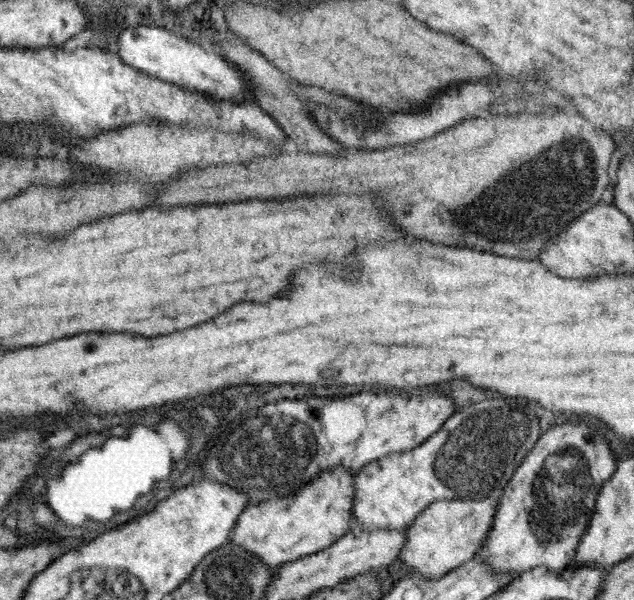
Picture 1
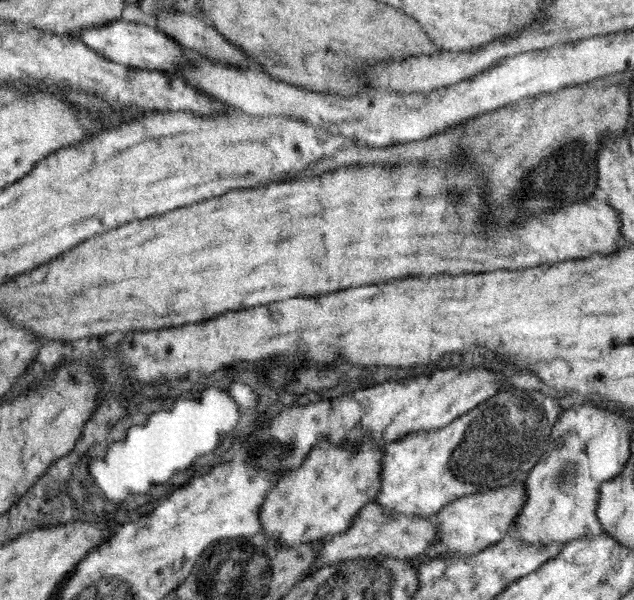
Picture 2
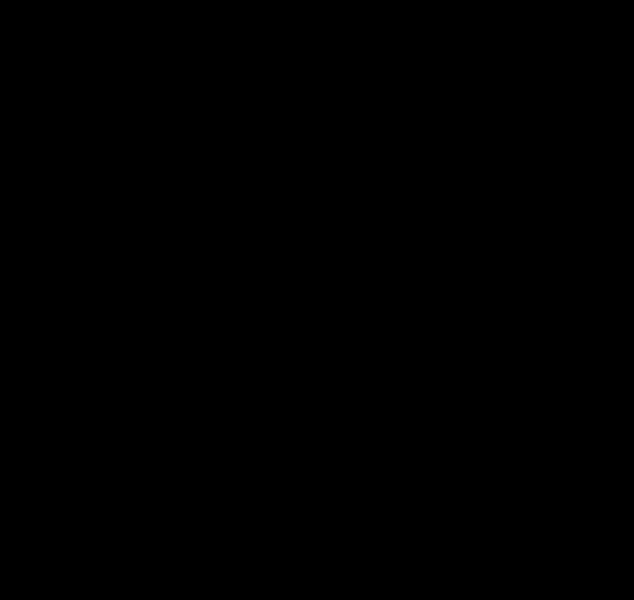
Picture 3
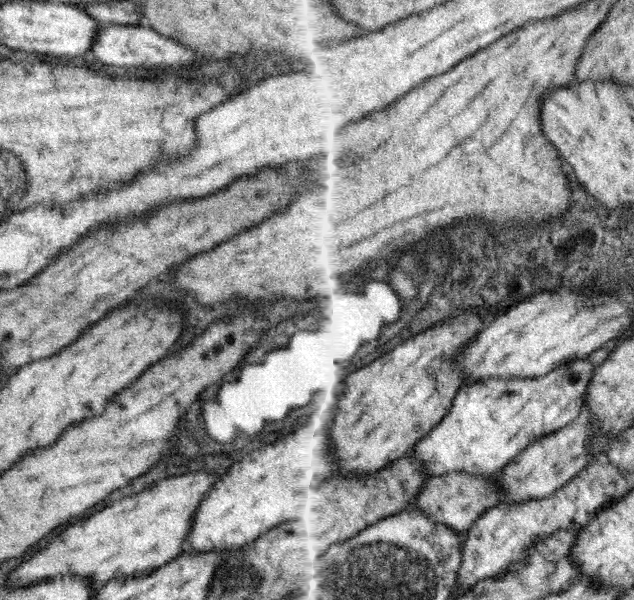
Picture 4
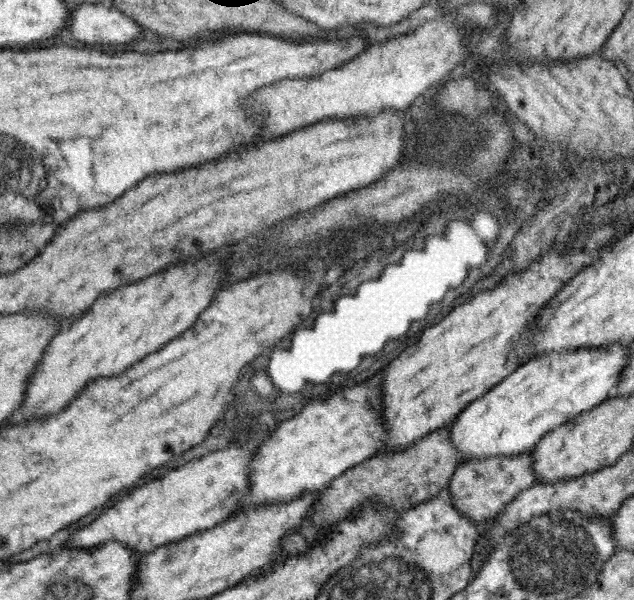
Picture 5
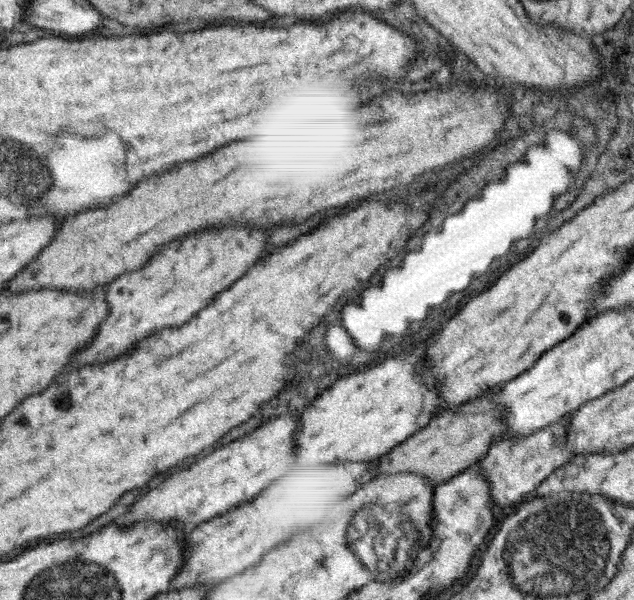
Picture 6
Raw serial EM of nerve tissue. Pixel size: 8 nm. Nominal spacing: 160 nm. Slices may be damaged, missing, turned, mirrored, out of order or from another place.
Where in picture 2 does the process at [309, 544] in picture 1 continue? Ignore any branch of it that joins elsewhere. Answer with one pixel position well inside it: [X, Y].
[320, 500]

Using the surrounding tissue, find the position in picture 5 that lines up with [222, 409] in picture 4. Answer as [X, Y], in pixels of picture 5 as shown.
[222, 403]

